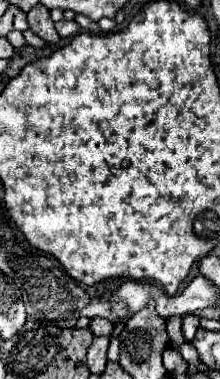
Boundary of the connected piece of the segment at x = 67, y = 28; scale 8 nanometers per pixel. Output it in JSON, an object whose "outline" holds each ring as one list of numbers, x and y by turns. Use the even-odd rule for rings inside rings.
{"outline":[[59,20,55,24,55,28,57,28,59,36,63,36,63,38,69,38,69,36,73,36,73,34,77,34,81,30,75,20]]}

